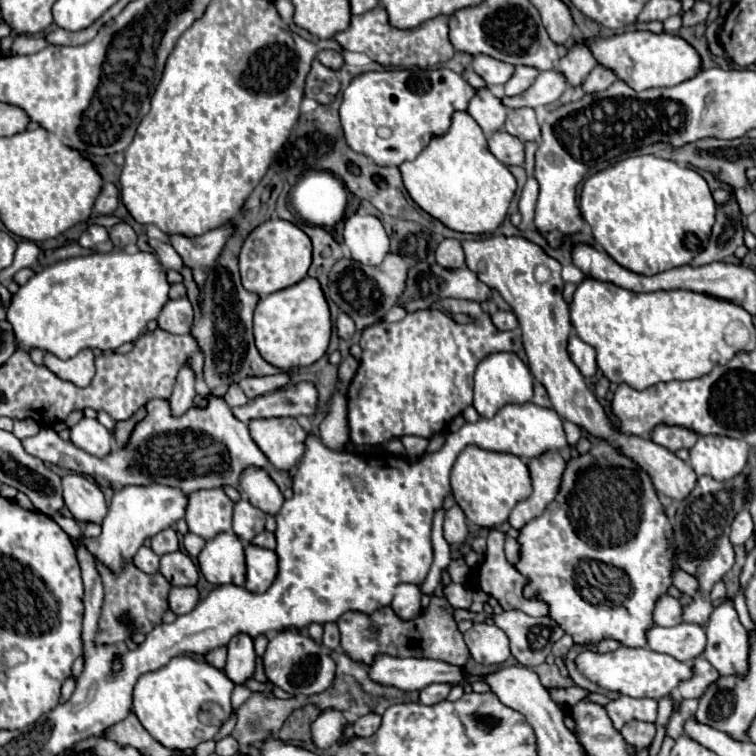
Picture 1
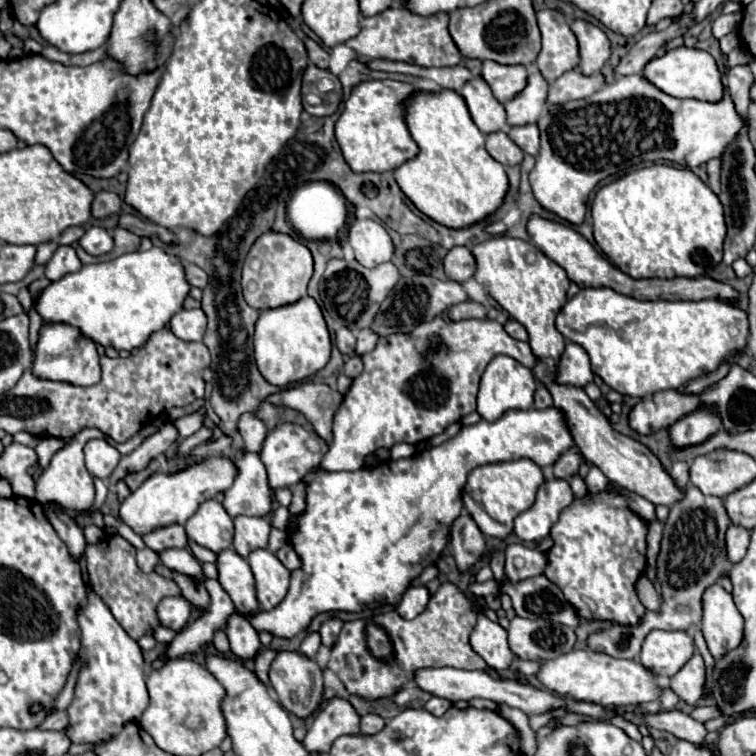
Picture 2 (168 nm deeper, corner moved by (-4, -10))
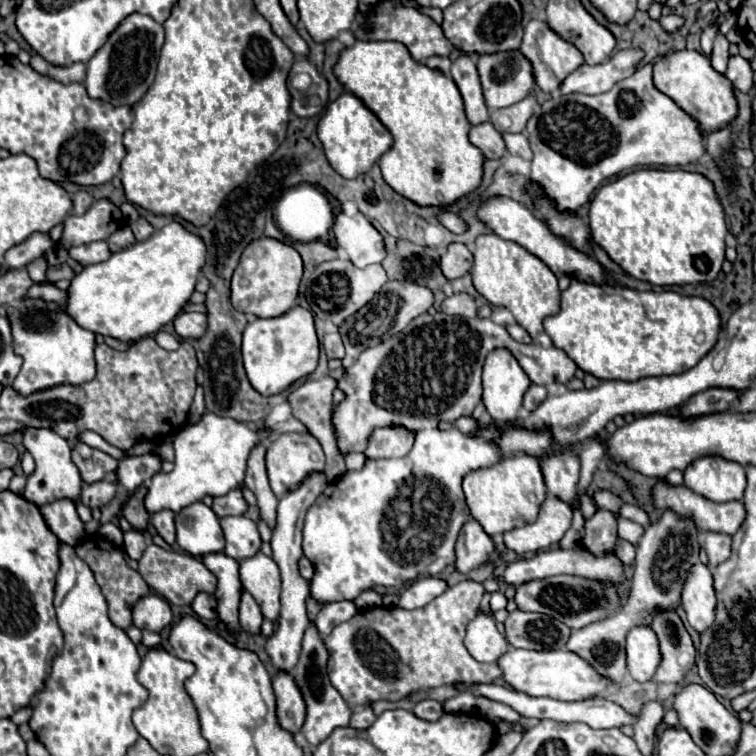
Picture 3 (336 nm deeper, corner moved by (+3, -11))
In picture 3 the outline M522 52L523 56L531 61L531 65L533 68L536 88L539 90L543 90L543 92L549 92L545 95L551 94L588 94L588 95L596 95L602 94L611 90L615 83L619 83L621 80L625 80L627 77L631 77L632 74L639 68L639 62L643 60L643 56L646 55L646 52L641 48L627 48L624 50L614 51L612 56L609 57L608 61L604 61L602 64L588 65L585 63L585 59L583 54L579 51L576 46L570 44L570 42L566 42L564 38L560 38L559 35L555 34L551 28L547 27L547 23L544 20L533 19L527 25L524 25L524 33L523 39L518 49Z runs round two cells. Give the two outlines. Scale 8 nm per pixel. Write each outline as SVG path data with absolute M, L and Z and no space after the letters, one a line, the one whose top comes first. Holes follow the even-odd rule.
M533 19L524 25L523 39L518 50L531 61L536 88L537 90L541 88L543 92L549 92L545 95L559 93L563 80L585 63L584 56L579 49L555 34L551 28L547 27L544 20Z
M627 48L614 51L608 61L602 64L583 63L563 80L559 94L596 95L607 92L615 83L635 74L645 55L641 48Z

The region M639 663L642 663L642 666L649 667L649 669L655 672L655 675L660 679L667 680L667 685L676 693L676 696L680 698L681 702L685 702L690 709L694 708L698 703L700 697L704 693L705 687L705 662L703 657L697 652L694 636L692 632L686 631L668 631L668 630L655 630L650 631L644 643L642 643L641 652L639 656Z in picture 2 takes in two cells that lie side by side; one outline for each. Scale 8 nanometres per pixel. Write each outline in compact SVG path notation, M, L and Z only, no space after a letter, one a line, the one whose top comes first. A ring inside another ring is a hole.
M655 630L650 631L642 643L639 663L667 680L678 673L695 652L692 632Z
M699 652L691 656L690 661L667 679L667 685L676 693L681 702L685 702L690 709L694 708L704 693L705 664Z

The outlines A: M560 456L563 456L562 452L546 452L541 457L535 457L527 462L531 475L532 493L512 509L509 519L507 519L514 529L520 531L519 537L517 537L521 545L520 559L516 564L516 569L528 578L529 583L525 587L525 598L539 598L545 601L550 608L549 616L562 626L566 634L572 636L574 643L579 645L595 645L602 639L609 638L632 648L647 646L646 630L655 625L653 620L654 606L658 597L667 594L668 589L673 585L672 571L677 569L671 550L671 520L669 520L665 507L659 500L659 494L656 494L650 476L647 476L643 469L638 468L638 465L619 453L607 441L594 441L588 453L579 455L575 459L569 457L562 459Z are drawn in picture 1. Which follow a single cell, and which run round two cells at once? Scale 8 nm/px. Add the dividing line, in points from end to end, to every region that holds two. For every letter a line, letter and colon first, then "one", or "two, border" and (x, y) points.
A: two, border (567, 459), (555, 497), (539, 516), (536, 516), (518, 529)

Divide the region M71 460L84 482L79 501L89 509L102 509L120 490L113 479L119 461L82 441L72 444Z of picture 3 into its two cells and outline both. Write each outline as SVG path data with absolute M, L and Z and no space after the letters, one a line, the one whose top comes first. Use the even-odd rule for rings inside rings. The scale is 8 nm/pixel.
M82 441L72 444L71 460L79 469L81 481L87 485L113 477L119 464L116 458Z
M113 477L89 485L84 483L79 501L84 506L88 506L89 509L102 509L119 490L118 484L114 481Z

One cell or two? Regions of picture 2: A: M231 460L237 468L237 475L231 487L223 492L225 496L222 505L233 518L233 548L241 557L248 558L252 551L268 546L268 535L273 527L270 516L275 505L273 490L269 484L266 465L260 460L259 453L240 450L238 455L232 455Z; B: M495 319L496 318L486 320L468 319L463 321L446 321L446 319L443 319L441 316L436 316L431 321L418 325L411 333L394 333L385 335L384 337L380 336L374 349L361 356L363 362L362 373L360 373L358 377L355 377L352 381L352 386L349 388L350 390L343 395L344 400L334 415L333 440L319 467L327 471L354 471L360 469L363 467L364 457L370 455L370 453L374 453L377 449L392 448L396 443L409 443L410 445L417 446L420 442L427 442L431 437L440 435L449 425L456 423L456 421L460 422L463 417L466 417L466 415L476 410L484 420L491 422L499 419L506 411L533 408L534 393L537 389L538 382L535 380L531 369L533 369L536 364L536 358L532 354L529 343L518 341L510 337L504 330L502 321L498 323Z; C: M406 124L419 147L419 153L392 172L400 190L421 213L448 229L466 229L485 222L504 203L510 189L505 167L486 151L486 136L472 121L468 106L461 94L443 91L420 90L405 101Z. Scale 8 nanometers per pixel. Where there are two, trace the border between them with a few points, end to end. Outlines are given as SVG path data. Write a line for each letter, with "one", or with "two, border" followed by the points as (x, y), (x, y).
A: two, border (232, 517), (246, 514), (269, 518)
B: two, border (530, 370), (506, 354), (494, 356), (479, 378), (476, 393), (477, 409)
C: one

